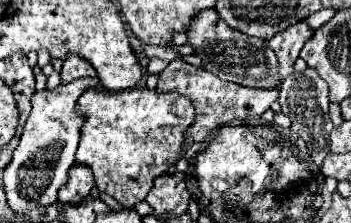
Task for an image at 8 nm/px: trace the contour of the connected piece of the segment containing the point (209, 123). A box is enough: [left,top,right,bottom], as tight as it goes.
[156,60,280,148]

